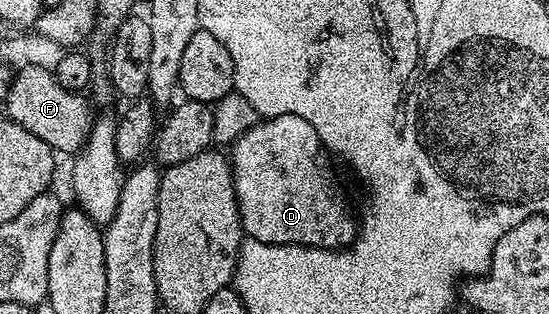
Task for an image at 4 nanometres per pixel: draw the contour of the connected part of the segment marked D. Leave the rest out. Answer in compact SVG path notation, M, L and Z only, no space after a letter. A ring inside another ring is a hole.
M275 116L274 118L258 120L251 128L247 128L247 132L243 132L243 136L239 136L231 143L232 150L233 187L237 193L237 207L241 217L241 228L252 241L266 242L276 246L314 246L324 250L340 250L353 243L359 229L358 219L354 215L353 218L349 215L349 210L345 207L345 198L341 195L340 188L337 187L336 176L333 175L333 166L329 163L331 161L330 155L325 147L322 146L315 128L311 128L311 124L307 124L307 120L303 120L303 116Z

